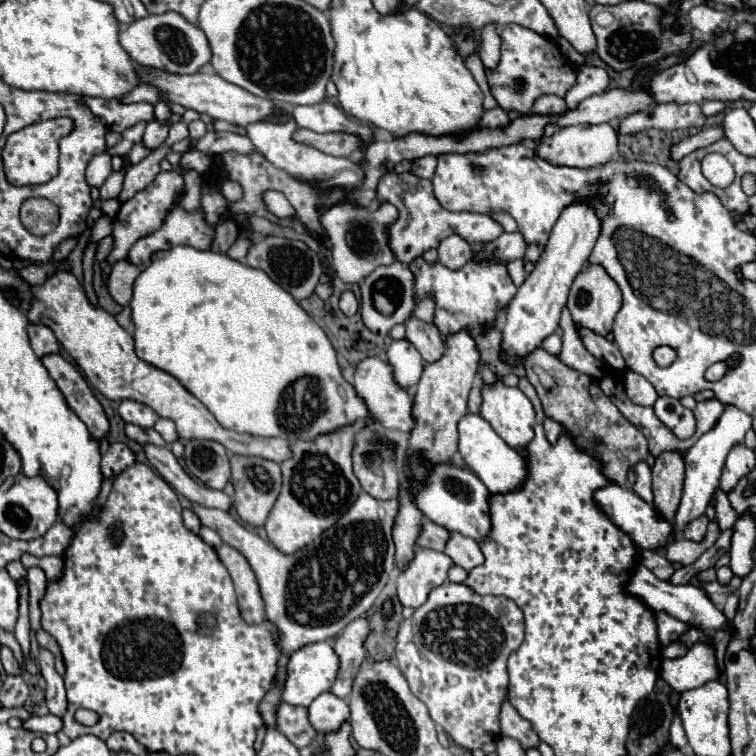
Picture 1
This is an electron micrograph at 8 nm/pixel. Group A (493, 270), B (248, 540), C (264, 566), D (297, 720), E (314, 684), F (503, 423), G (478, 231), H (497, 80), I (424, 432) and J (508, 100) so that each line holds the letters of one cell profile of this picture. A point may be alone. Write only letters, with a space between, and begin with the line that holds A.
A
B C
D
E
F
G
H J
I

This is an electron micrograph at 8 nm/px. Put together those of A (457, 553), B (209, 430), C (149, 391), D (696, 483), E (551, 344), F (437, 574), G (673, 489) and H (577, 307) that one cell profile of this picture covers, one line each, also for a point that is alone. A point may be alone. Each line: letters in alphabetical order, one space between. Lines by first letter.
A
B C
D
E
F
G
H

